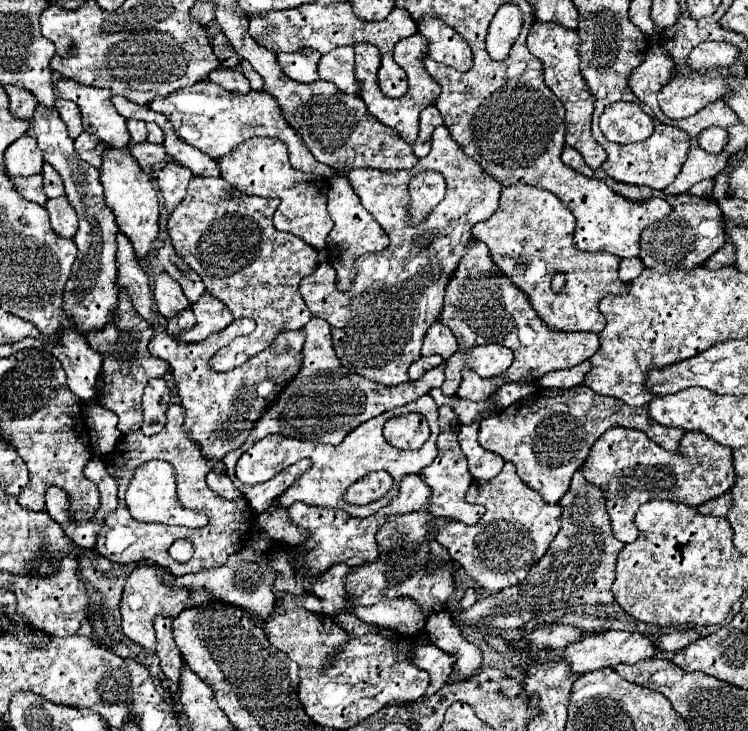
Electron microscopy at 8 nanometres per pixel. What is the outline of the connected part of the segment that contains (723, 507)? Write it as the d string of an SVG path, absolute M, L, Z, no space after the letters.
M727 492L727 494L723 494L723 496L715 498L715 500L709 500L709 502L703 504L703 506L699 506L699 512L705 514L705 516L711 514L711 516L721 516L721 518L725 518L727 512L729 512L729 508L731 508L731 494Z

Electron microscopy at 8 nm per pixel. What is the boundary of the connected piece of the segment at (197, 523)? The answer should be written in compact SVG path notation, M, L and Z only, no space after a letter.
M151 460L139 466L129 482L127 496L125 496L127 508L131 516L139 522L163 523L167 525L187 526L187 528L203 528L203 524L209 522L209 516L205 512L193 512L182 507L175 496L175 470L171 464L165 464L161 460Z

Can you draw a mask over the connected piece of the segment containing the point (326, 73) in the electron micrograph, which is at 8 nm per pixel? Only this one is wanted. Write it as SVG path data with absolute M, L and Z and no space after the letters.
M341 46L325 54L319 62L319 76L323 80L335 82L347 94L359 94L359 84L355 80L353 46Z

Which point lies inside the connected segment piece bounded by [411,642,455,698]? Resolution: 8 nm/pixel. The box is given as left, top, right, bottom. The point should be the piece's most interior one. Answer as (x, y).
(439, 665)

